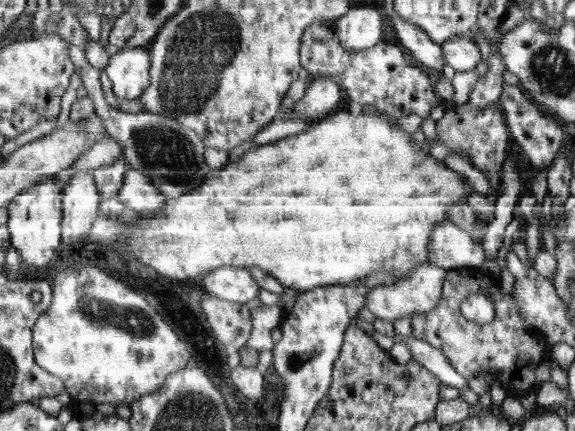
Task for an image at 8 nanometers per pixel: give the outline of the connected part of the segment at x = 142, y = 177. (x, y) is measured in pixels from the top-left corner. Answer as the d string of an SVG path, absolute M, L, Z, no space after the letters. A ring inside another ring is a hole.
M128 166L126 182L120 190L120 202L126 208L132 208L138 212L138 218L158 214L160 208L166 206L166 196L158 186L152 184L152 178L148 178L142 170L136 170Z

